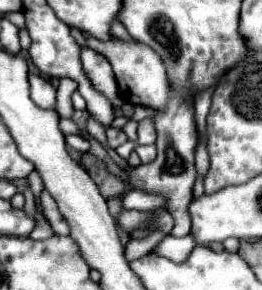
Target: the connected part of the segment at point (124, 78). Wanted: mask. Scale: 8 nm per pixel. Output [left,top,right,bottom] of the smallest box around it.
[82,33,174,111]

